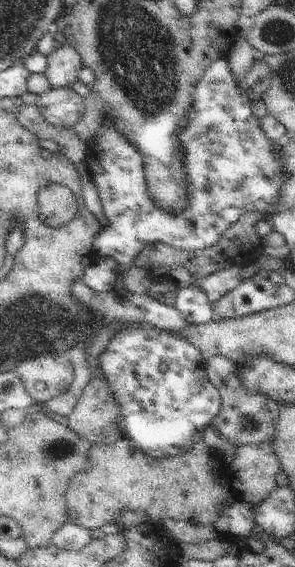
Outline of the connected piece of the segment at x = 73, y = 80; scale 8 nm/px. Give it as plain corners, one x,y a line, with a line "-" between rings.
68,45
50,57
46,76
54,88
75,87
85,65
83,54
74,45

